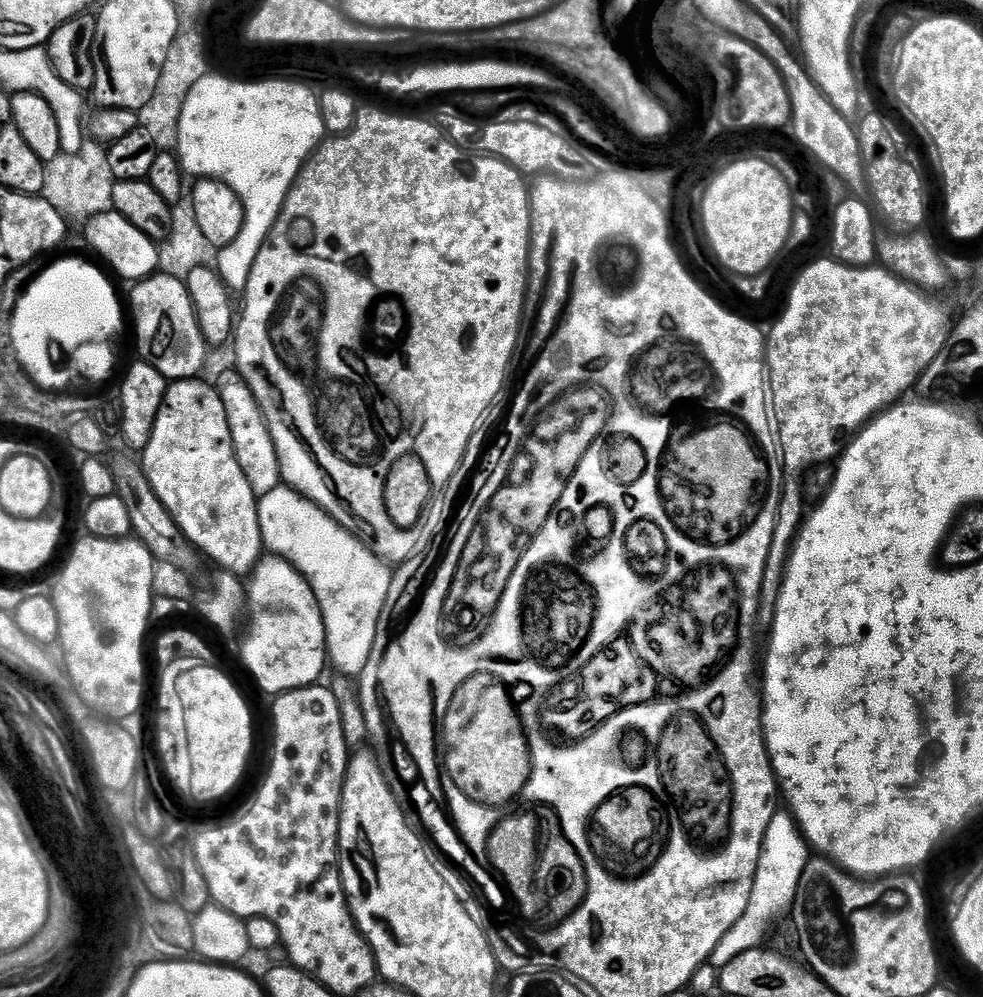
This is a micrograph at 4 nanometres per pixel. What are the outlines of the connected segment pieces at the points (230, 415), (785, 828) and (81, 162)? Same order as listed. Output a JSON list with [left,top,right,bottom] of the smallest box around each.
[[214,371,282,498],[710,811,810,970],[42,142,115,222]]

